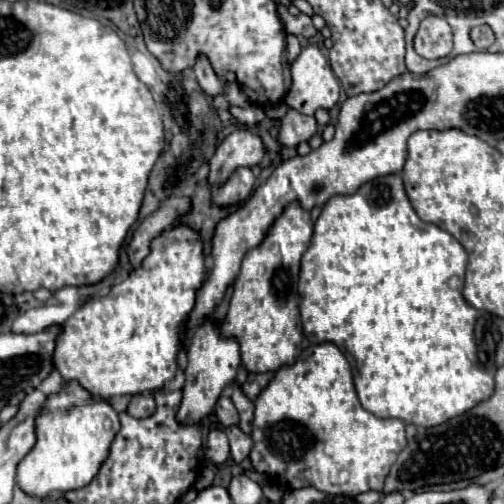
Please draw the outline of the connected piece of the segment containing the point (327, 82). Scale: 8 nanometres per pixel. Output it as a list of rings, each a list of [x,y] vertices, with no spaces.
[[[308,46],[300,52],[300,56],[292,62],[292,88],[286,96],[286,104],[302,114],[312,116],[318,108],[330,110],[338,98],[340,98],[340,82],[336,78],[336,74],[332,72],[332,66],[328,62],[328,58],[320,52],[318,46]]]

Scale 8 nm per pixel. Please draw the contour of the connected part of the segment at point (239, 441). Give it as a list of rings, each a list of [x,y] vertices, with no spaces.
[[[228,426],[228,428],[224,428],[224,432],[228,434],[230,454],[232,454],[234,462],[242,462],[244,458],[248,458],[250,450],[252,450],[252,438],[248,434],[244,434],[238,426]]]

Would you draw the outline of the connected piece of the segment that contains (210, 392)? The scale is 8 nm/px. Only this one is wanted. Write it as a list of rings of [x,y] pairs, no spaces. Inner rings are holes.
[[[206,320],[204,324],[200,324],[194,330],[192,340],[188,340],[186,354],[188,354],[188,366],[184,370],[184,374],[186,374],[184,398],[182,398],[176,418],[182,424],[196,424],[204,416],[210,414],[210,410],[214,408],[222,390],[236,378],[236,370],[240,366],[240,346],[238,346],[236,338],[222,336],[220,328],[214,322]]]

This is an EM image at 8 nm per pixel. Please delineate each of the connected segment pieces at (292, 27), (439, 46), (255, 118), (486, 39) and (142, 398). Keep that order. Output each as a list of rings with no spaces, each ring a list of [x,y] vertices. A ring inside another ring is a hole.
[[[278,6],[278,14],[282,18],[282,24],[284,24],[286,32],[290,32],[290,34],[296,34],[296,36],[300,36],[300,34],[302,36],[312,36],[316,32],[310,16],[306,16],[306,14],[300,14],[298,18],[294,18],[294,16],[290,16],[288,8],[284,8],[284,6]]]
[[[426,16],[414,38],[414,50],[428,60],[444,58],[452,50],[452,28],[444,16]]]
[[[251,105],[249,108],[230,106],[228,110],[230,110],[230,114],[232,114],[238,122],[242,122],[242,124],[246,124],[246,126],[250,126],[250,128],[258,126],[260,120],[266,117],[264,109],[255,105]]]
[[[476,26],[476,28],[472,28],[470,38],[472,38],[472,42],[476,44],[478,50],[486,50],[494,42],[494,34],[492,34],[490,26]]]
[[[136,394],[128,402],[128,414],[134,418],[146,418],[156,410],[156,402],[150,394]]]

